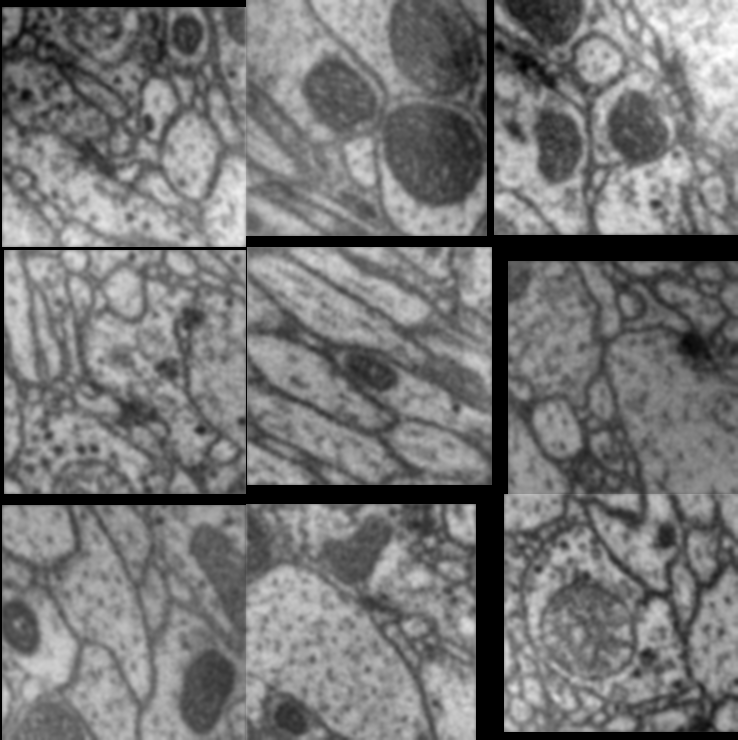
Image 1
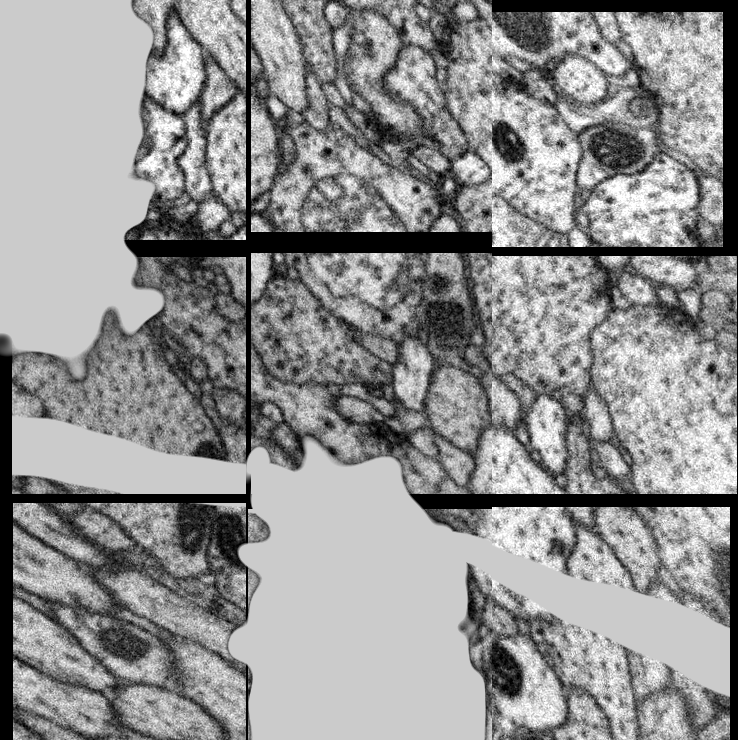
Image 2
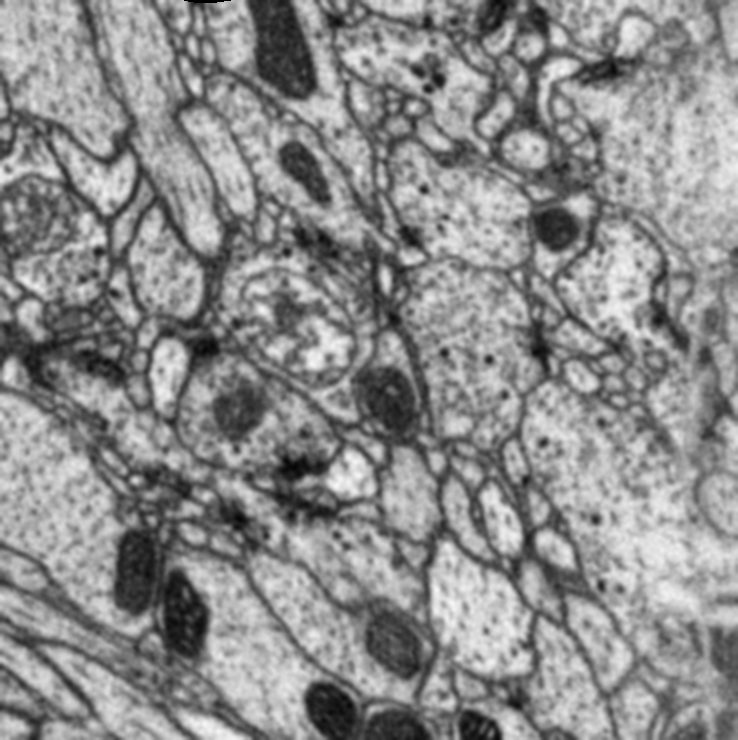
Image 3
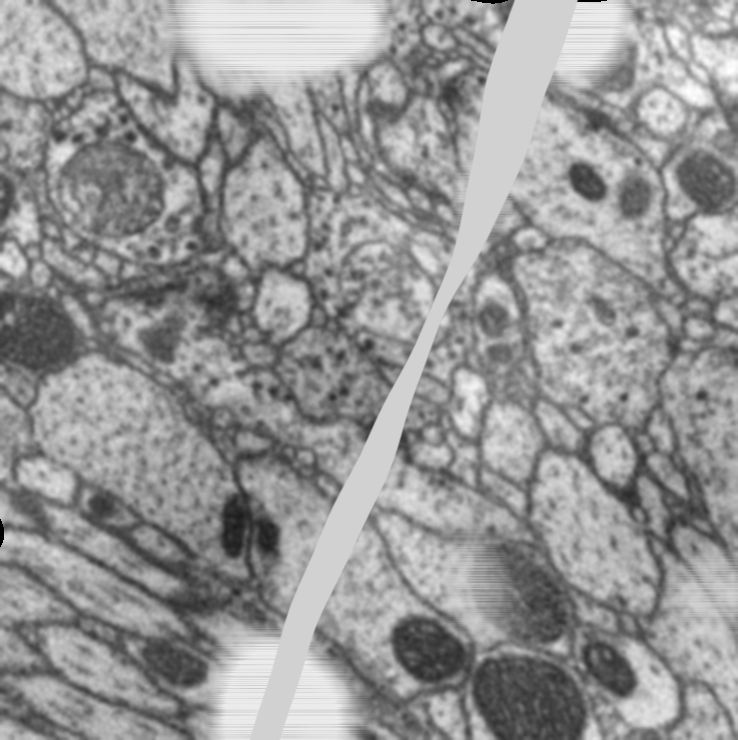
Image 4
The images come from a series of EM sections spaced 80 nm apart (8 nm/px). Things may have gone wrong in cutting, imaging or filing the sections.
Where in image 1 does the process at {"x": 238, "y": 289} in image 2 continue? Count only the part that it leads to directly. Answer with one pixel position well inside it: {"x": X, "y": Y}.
{"x": 470, "y": 510}

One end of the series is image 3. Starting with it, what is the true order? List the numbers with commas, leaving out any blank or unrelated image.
3, 2, 4, 1

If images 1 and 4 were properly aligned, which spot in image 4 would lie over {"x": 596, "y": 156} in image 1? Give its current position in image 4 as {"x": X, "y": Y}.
{"x": 671, "y": 206}

